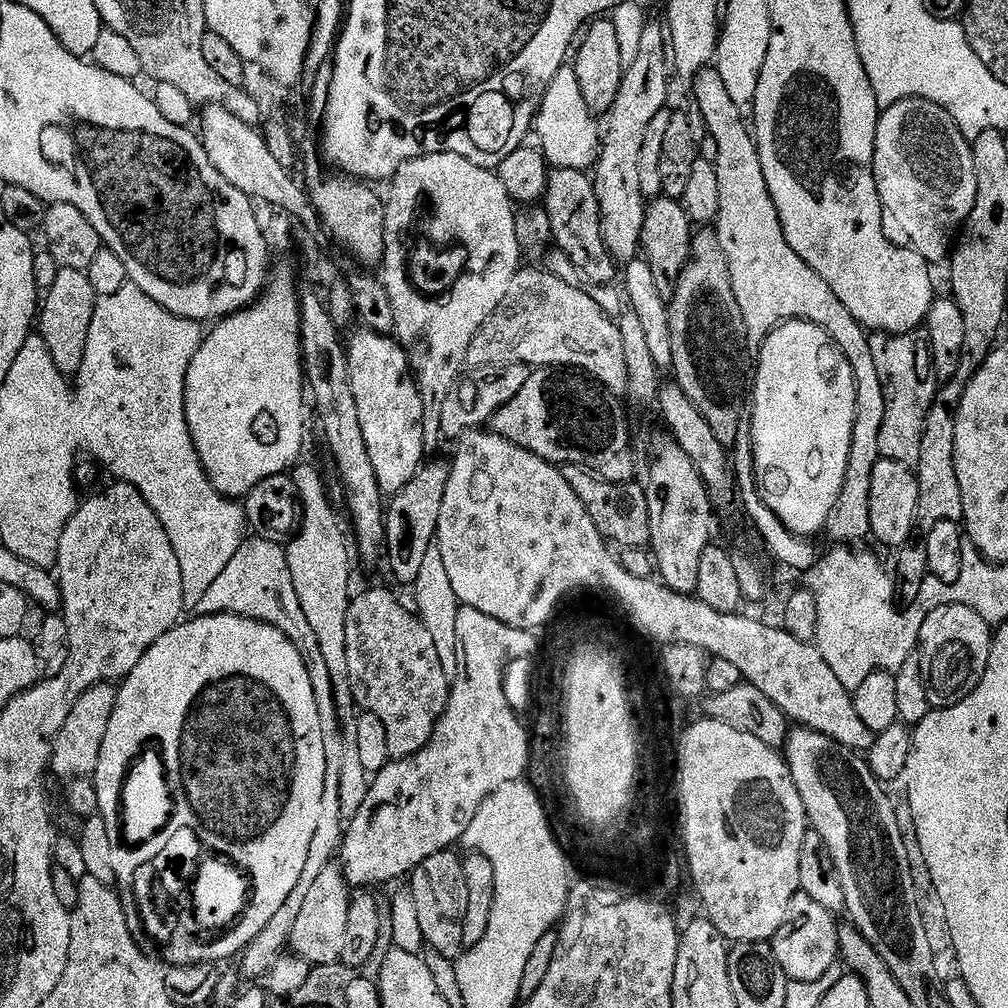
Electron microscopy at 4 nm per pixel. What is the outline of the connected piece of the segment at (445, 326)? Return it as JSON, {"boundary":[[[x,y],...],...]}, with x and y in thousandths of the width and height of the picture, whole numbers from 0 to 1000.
{"boundary":[[[436,151],[426,155],[417,155],[413,159],[403,161],[387,180],[389,188],[383,192],[383,228],[381,229],[381,256],[379,259],[379,277],[383,292],[387,292],[387,305],[391,308],[392,336],[400,341],[407,350],[407,365],[411,370],[411,376],[417,387],[417,394],[421,400],[421,446],[429,450],[437,444],[438,430],[437,428],[437,416],[438,415],[438,403],[442,395],[448,390],[448,384],[452,382],[464,360],[464,348],[470,339],[470,335],[478,327],[478,323],[494,308],[498,296],[502,296],[502,288],[506,288],[506,280],[512,275],[518,265],[516,253],[516,237],[512,231],[513,207],[510,200],[502,192],[502,185],[498,185],[495,174],[491,170],[474,165],[454,153]]]}

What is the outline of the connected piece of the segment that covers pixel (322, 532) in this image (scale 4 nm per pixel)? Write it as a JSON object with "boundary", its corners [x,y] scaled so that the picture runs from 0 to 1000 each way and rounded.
{"boundary":[[[295,459],[288,468],[290,477],[296,482],[298,497],[302,500],[302,519],[298,521],[297,528],[290,533],[284,547],[286,549],[288,569],[292,573],[292,586],[296,588],[296,597],[300,597],[300,609],[304,609],[304,617],[308,617],[308,622],[312,624],[312,630],[315,632],[315,642],[317,642],[319,650],[323,653],[323,661],[327,665],[328,680],[331,681],[332,703],[335,704],[337,727],[340,732],[339,764],[336,770],[336,808],[338,814],[344,815],[354,810],[355,804],[359,802],[359,798],[363,794],[363,788],[367,781],[366,769],[359,760],[356,749],[355,714],[357,708],[347,681],[347,661],[343,657],[343,609],[347,598],[347,588],[350,586],[350,584],[348,585],[349,556],[345,553],[347,536],[346,533],[345,536],[341,533],[341,528],[337,525],[337,516],[333,513],[328,498],[325,497],[325,488],[321,485],[321,476],[317,473],[316,466],[310,460],[302,459]]]}

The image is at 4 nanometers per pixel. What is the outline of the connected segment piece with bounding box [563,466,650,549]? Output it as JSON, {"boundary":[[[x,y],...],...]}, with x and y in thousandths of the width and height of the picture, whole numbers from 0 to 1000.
{"boundary":[[[566,462],[559,465],[562,478],[573,490],[577,502],[585,510],[589,522],[599,531],[599,535],[608,541],[615,540],[619,544],[642,545],[645,537],[645,506],[643,505],[643,489],[638,479],[606,480],[604,476],[596,476],[578,464]]]}

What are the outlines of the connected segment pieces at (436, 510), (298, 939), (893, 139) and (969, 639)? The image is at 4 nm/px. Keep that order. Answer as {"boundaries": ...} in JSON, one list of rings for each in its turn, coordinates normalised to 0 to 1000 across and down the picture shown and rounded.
{"boundaries":[[[[422,459],[407,474],[407,478],[388,493],[383,504],[383,519],[385,534],[383,537],[383,560],[389,563],[389,567],[405,581],[412,580],[415,564],[423,554],[423,546],[433,535],[435,510],[438,510],[438,494],[442,490],[445,461]]],[[[330,855],[319,863],[312,875],[300,904],[296,906],[296,915],[292,915],[292,923],[288,940],[293,947],[299,948],[307,956],[332,956],[341,947],[343,938],[343,915],[347,907],[350,890],[345,889],[347,878],[341,870],[341,862],[336,856]]],[[[896,99],[887,105],[876,108],[873,112],[871,129],[869,130],[869,148],[867,149],[865,168],[867,169],[867,181],[871,185],[871,196],[875,204],[875,224],[877,225],[879,236],[883,241],[890,242],[892,246],[898,246],[907,252],[911,252],[925,264],[929,264],[932,258],[939,259],[942,251],[945,249],[946,239],[949,237],[950,231],[955,227],[956,223],[959,222],[960,213],[966,208],[966,200],[970,192],[970,177],[966,177],[964,144],[961,139],[952,132],[950,125],[946,121],[946,117],[942,117],[942,113],[938,107],[922,99]]],[[[953,599],[931,601],[931,605],[923,608],[919,617],[915,617],[911,648],[914,653],[919,688],[923,692],[926,703],[945,702],[948,698],[953,698],[971,681],[978,669],[978,661],[982,657],[985,626],[985,620],[979,619],[974,613],[974,609],[967,607],[962,601],[954,601]]]]}

